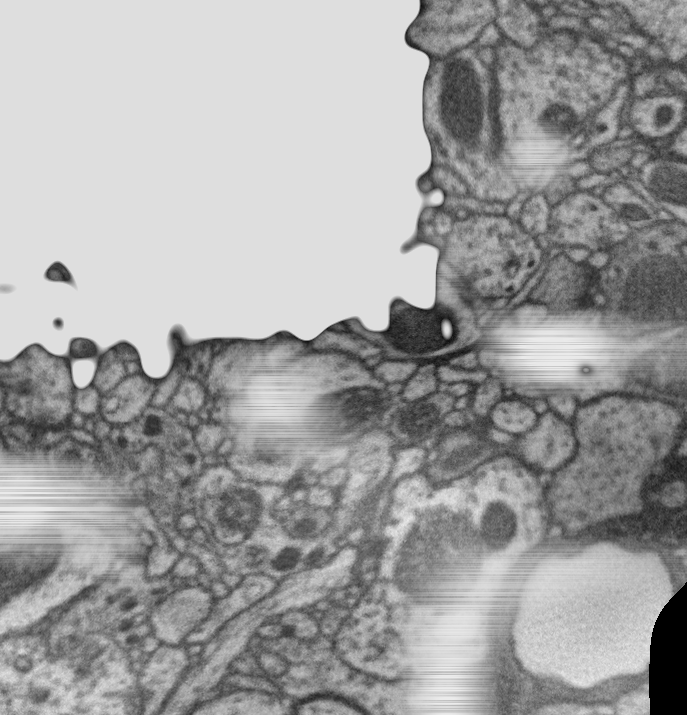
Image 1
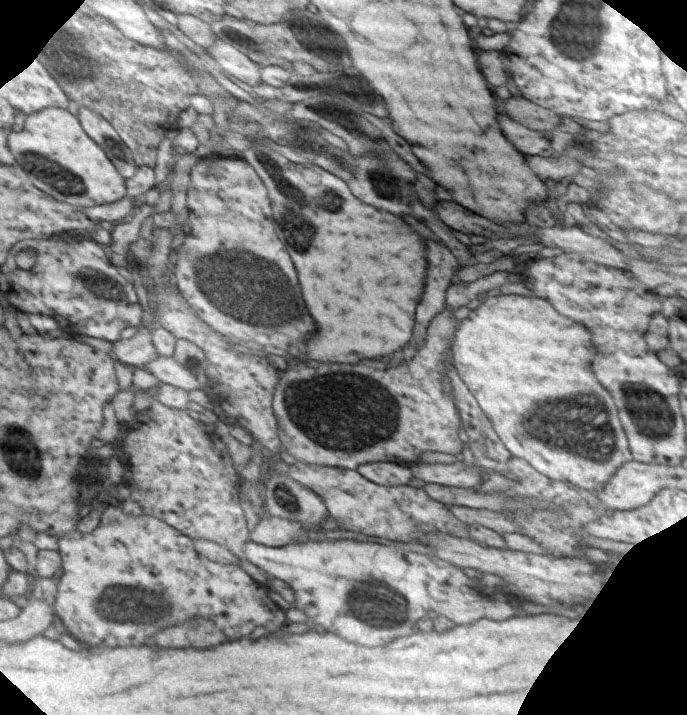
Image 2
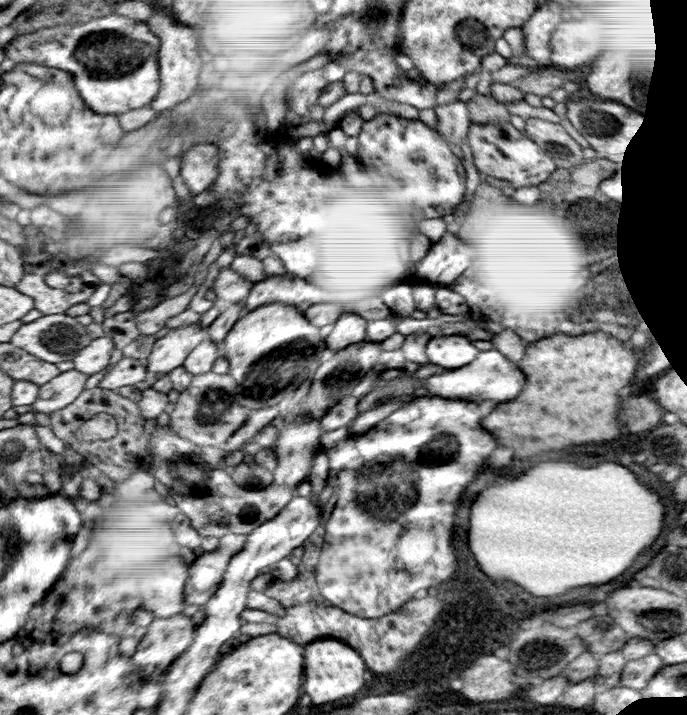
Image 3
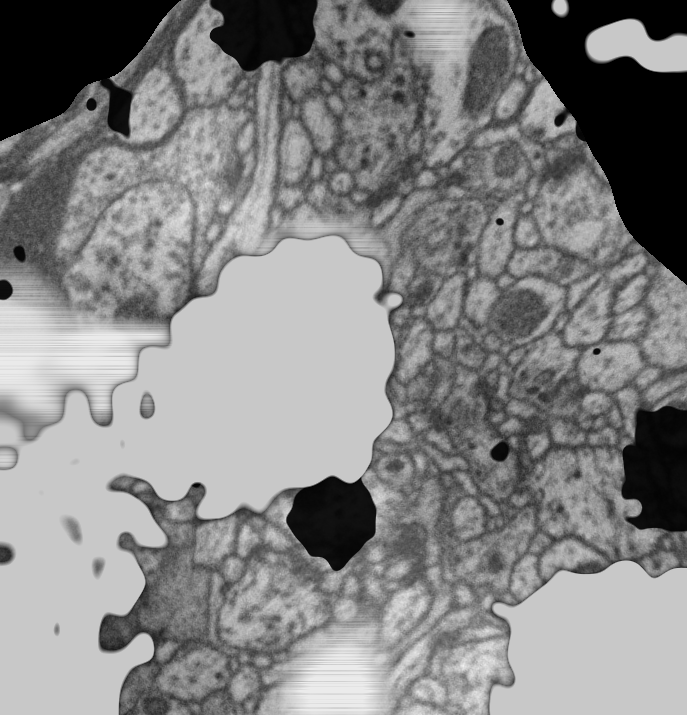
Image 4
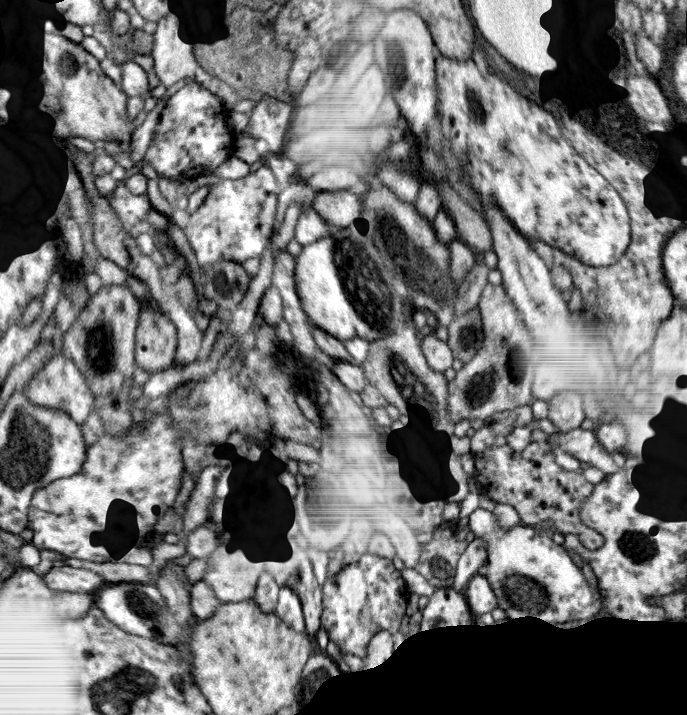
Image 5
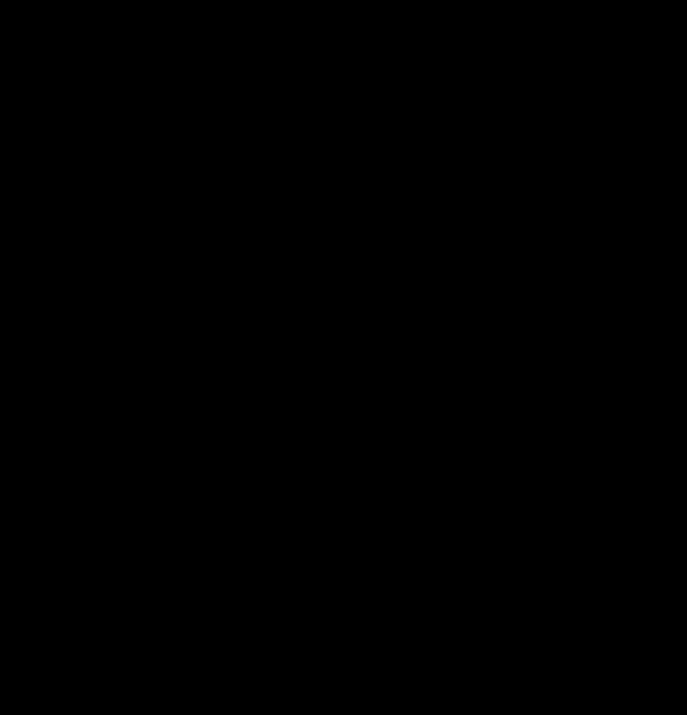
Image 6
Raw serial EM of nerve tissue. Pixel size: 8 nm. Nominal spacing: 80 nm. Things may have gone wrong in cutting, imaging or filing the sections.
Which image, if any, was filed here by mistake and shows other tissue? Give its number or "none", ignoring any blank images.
2

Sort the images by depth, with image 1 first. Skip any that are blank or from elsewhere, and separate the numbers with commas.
1, 3, 4, 5

